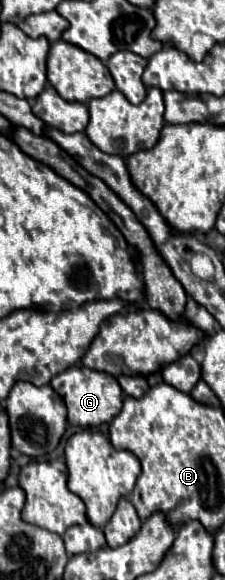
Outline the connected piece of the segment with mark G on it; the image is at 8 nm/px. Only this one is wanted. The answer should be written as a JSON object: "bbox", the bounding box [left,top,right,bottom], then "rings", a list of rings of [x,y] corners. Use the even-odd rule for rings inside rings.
{"bbox":[50,366,122,426],"rings":[[[70,366],[68,370],[56,374],[50,380],[50,386],[56,394],[62,396],[66,408],[68,408],[68,422],[72,426],[100,426],[106,422],[112,422],[112,418],[120,412],[122,406],[122,390],[110,374],[96,374],[96,370],[84,370],[84,366]]]}

